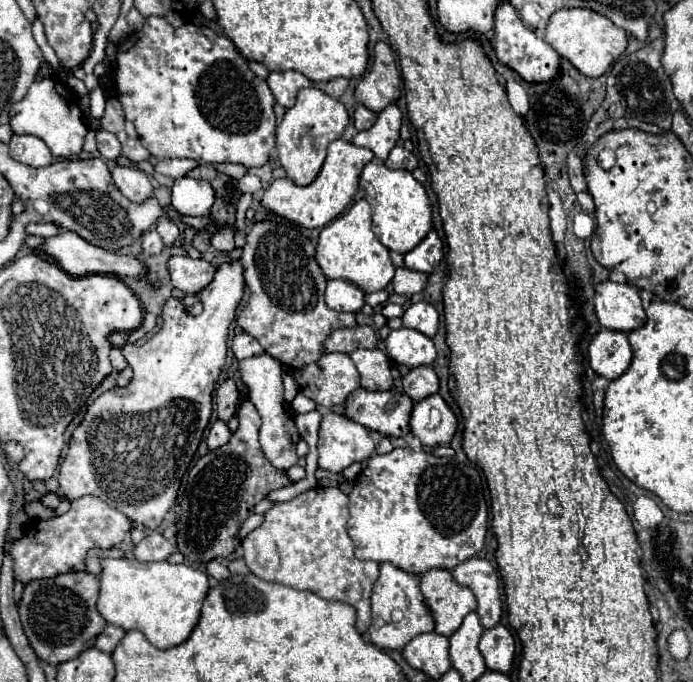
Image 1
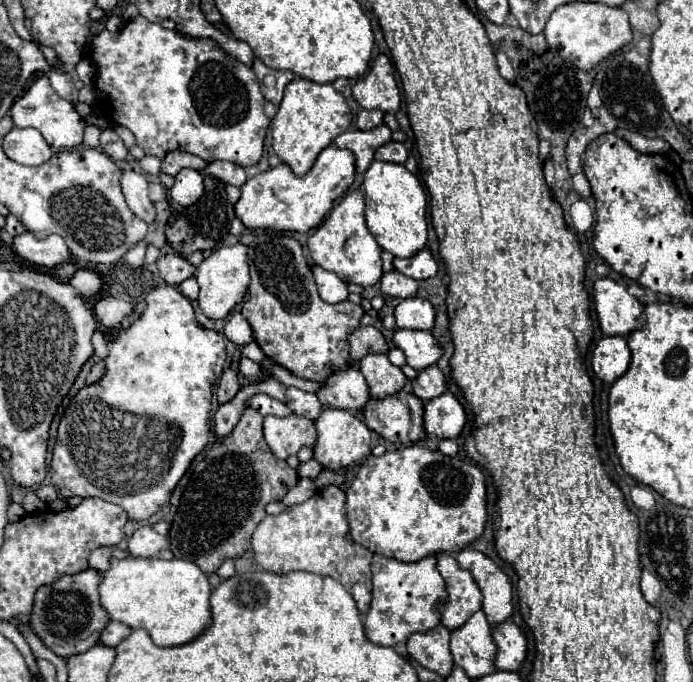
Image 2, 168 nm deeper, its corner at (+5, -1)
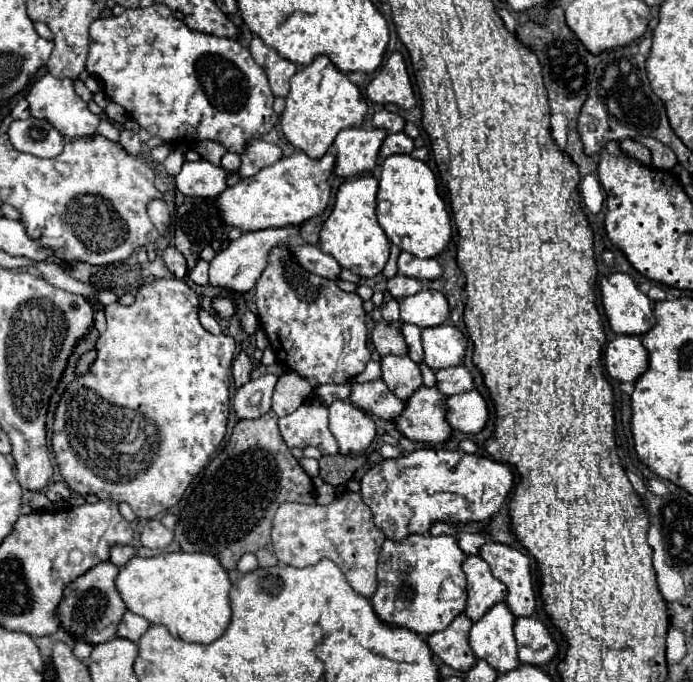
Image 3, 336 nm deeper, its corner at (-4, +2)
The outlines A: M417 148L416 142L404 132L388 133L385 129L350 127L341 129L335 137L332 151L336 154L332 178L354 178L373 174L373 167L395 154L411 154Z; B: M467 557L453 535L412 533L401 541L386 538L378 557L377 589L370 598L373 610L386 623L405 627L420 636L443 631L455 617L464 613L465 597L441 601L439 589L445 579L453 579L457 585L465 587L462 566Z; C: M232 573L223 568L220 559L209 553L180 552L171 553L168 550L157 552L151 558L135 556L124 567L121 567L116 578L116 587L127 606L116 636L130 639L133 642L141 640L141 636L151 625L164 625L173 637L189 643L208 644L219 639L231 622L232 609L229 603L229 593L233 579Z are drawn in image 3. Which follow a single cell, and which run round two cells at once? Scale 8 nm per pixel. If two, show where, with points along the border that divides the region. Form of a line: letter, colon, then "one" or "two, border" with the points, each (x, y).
A: two, border (388, 133), (378, 150), (377, 159), (379, 163)
B: one
C: two, border (128, 610), (146, 618), (152, 624)

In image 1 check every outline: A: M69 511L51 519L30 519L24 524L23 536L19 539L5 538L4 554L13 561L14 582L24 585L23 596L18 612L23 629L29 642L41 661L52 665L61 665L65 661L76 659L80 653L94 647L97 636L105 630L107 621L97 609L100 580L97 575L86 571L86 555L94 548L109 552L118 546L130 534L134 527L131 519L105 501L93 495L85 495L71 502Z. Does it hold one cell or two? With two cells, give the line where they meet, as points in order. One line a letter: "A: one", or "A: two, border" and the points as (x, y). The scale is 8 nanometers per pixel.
A: two, border (85, 570), (61, 572), (52, 577), (31, 580), (24, 586)

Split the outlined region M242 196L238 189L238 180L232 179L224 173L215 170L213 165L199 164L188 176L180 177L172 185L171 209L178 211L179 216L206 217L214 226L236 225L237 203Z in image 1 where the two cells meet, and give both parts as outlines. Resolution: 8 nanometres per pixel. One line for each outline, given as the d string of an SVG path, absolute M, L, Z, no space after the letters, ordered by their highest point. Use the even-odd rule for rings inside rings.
M199 164L196 169L188 173L188 177L209 181L215 193L213 206L210 208L210 224L214 226L236 225L237 203L242 196L238 189L238 180L232 179L224 173L215 170L213 165Z
M180 177L172 185L171 209L178 211L179 216L206 217L210 213L210 208L216 200L213 186L204 179L192 177Z

